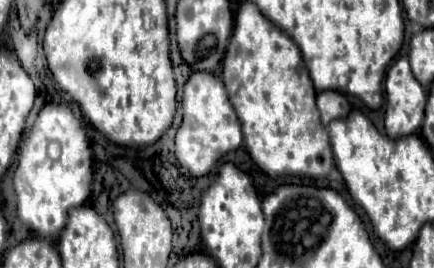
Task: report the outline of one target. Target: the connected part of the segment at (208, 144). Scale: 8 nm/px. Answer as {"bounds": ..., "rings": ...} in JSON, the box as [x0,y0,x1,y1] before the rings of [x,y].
{"bounds":[175,72,243,176],"rings":[[[193,72],[183,88],[183,122],[175,136],[175,158],[177,164],[187,170],[189,176],[207,176],[213,166],[227,154],[241,146],[243,134],[241,124],[231,108],[227,90],[219,76],[207,72]]]}

